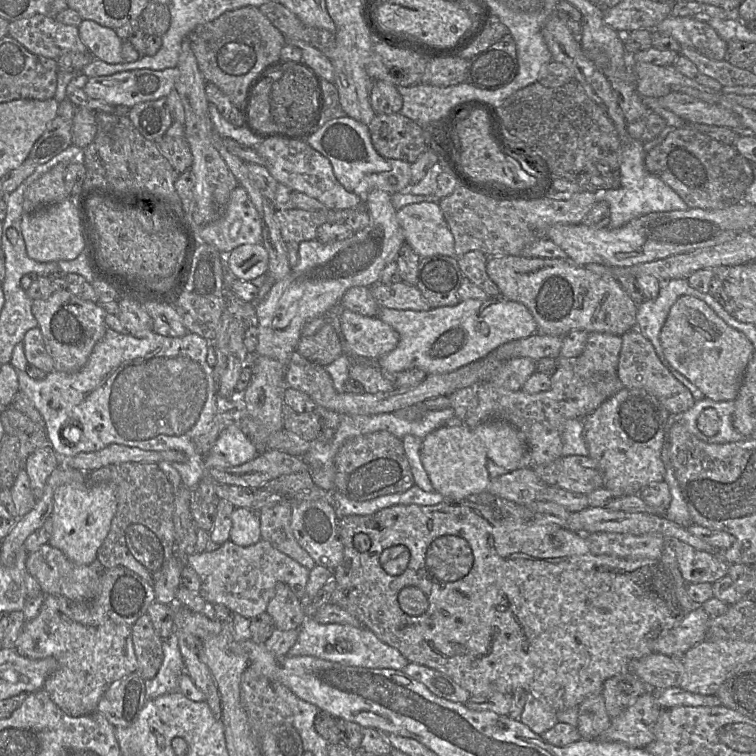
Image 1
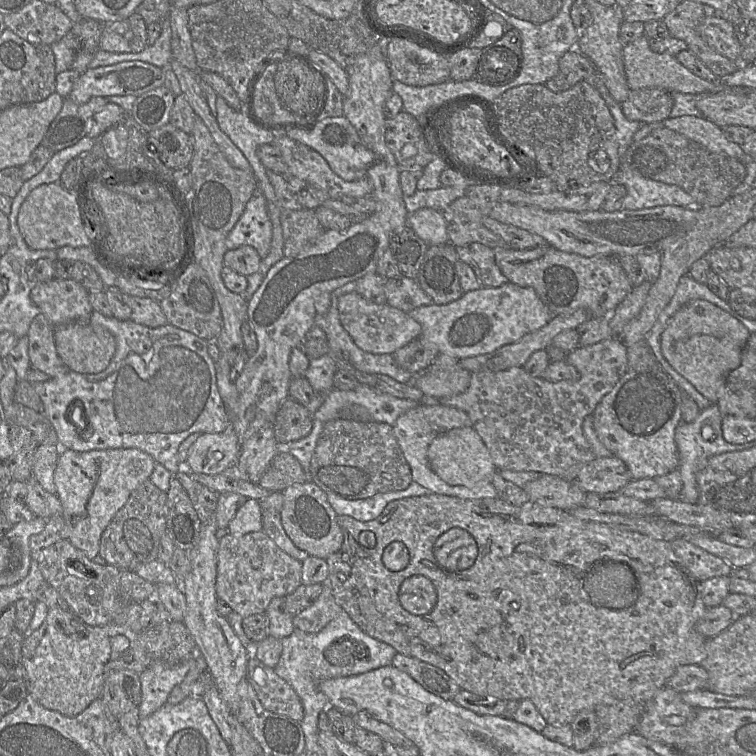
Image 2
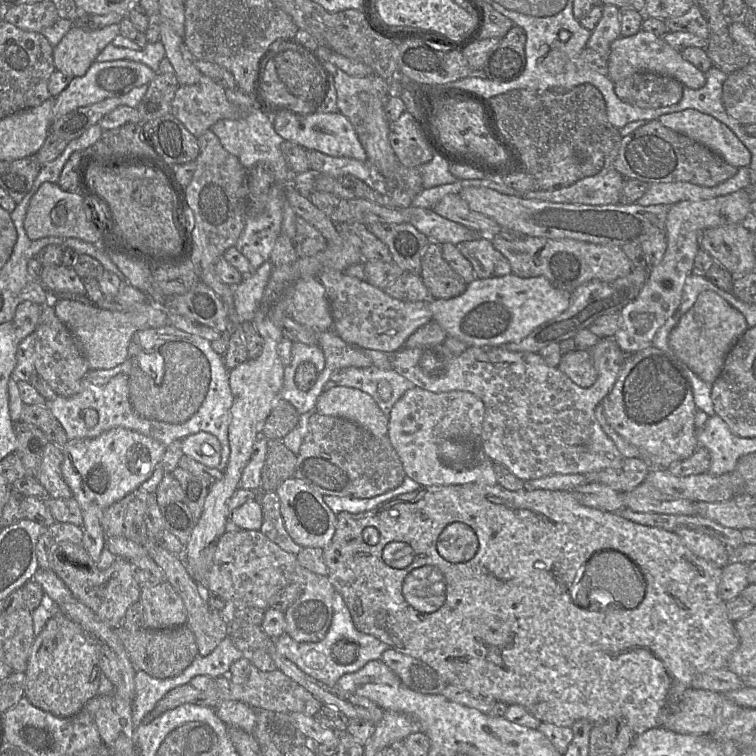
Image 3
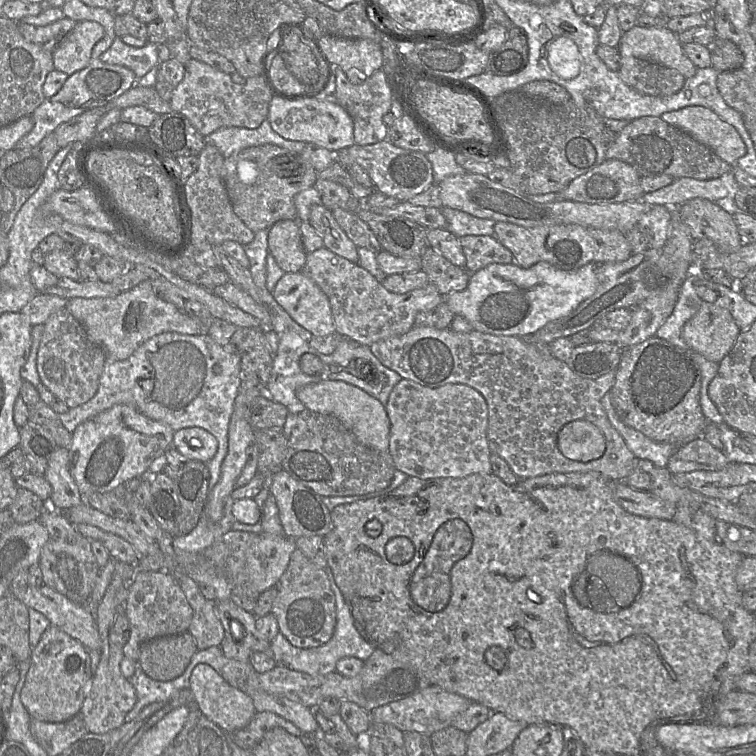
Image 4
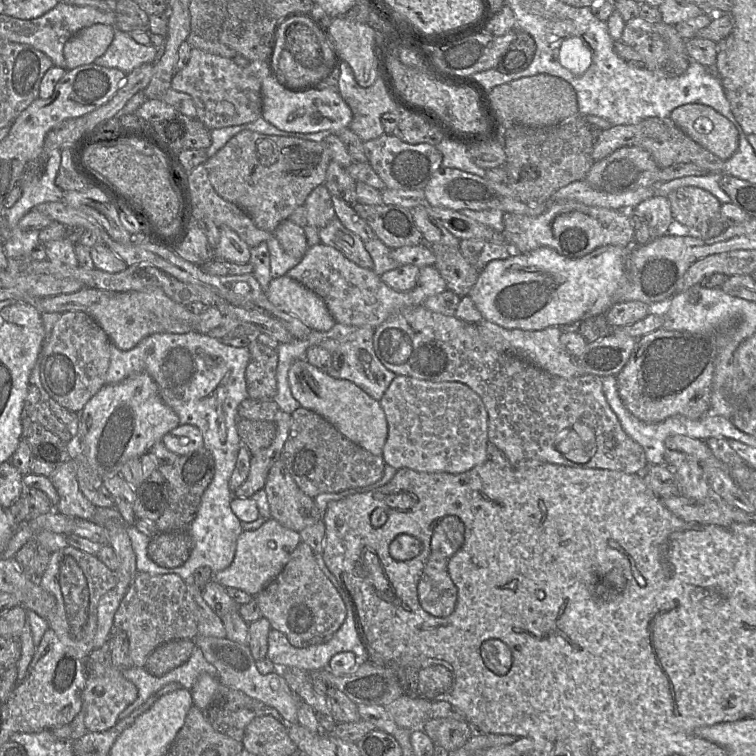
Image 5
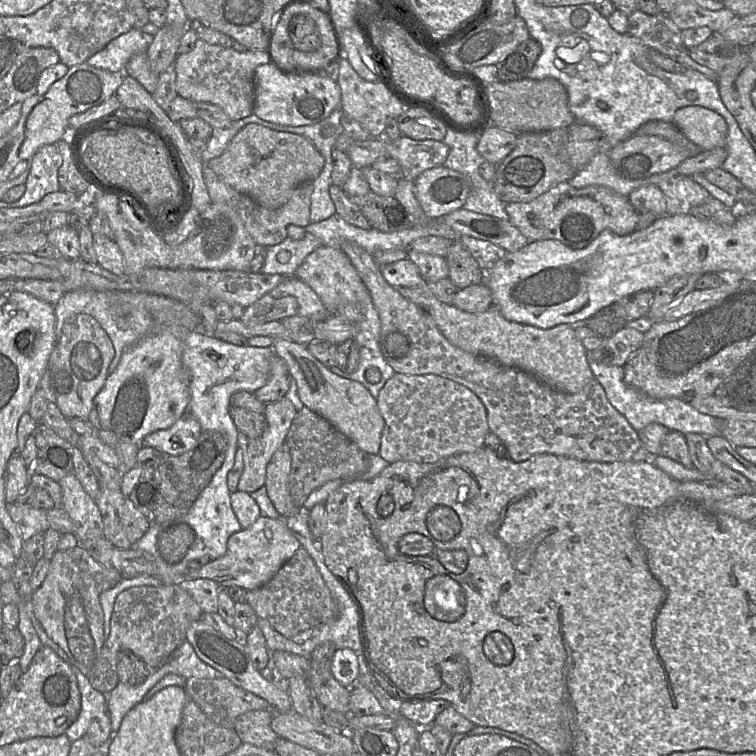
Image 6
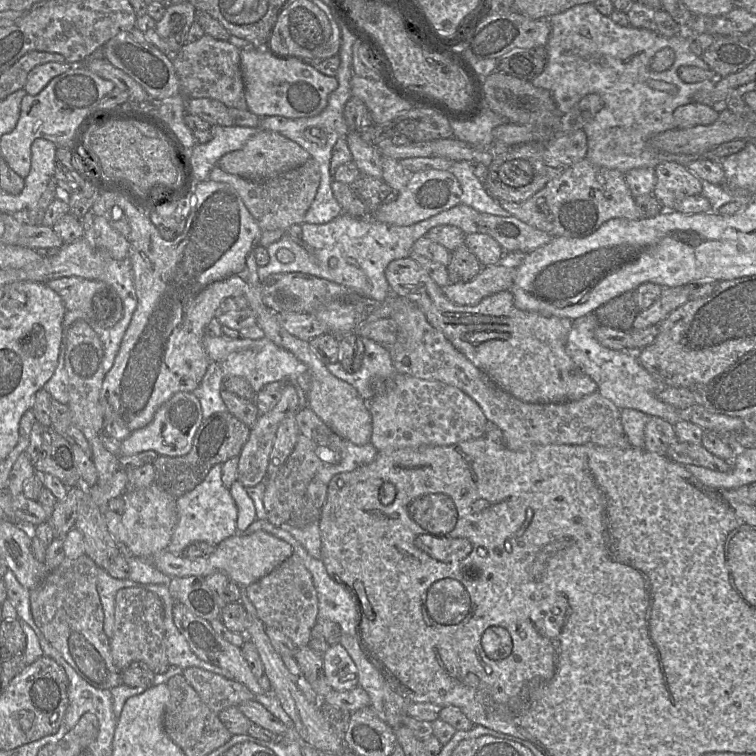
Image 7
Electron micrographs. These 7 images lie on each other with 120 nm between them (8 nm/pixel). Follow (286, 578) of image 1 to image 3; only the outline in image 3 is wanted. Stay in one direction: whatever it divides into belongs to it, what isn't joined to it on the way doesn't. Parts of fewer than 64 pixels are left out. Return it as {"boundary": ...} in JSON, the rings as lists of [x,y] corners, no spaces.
{"boundary":[[[260,530],[225,532],[217,543],[206,586],[200,587],[218,594],[236,609],[254,607],[264,611],[270,599],[292,583],[297,564],[297,555],[281,549]]]}

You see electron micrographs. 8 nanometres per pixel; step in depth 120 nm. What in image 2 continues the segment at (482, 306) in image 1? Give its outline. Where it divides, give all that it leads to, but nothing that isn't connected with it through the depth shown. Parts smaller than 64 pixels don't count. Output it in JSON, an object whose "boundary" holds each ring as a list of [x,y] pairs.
{"boundary":[[[511,282],[495,288],[468,291],[448,304],[415,308],[408,315],[421,325],[419,338],[434,344],[439,353],[461,359],[495,351],[543,327],[552,314],[531,287]]]}

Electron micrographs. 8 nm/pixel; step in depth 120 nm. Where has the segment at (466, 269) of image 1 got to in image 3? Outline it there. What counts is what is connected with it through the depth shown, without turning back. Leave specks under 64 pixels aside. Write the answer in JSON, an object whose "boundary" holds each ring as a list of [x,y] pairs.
{"boundary":[[[487,236],[455,245],[471,263],[477,278],[492,278],[512,273],[508,260],[494,248]]]}

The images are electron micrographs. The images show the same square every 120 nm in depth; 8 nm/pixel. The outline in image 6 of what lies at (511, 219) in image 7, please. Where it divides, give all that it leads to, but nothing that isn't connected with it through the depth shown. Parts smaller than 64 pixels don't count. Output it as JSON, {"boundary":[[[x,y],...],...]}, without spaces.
{"boundary":[[[463,207],[445,215],[444,220],[457,235],[489,241],[508,253],[517,252],[529,243],[509,220],[476,213]]]}

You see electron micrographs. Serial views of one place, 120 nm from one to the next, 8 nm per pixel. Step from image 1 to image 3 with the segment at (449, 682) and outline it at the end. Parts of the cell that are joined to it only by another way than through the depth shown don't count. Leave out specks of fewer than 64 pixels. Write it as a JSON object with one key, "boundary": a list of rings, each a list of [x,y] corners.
{"boundary":[[[389,648],[380,659],[410,690],[421,694],[441,694],[448,685],[425,662]]]}

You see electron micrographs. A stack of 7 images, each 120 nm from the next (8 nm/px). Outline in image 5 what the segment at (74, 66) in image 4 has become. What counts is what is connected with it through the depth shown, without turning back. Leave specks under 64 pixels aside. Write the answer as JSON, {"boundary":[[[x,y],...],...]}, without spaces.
{"boundary":[[[93,24],[73,35],[63,47],[66,70],[91,64],[102,56],[114,38],[114,27]]]}

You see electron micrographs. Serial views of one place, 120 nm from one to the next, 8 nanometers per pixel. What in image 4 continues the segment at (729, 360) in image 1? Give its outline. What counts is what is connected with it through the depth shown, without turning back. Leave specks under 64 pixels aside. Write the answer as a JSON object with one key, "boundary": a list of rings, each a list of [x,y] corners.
{"boundary":[[[702,299],[698,312],[682,328],[687,346],[716,363],[730,352],[740,333],[728,309]]]}

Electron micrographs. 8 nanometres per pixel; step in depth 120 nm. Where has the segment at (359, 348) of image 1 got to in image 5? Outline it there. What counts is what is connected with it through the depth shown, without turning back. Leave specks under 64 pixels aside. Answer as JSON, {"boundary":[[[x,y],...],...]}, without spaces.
{"boundary":[[[321,242],[308,247],[301,261],[286,275],[320,296],[335,323],[355,327],[376,328],[390,316],[406,308],[420,305],[428,297],[447,289],[443,277],[432,265],[420,268],[417,284],[413,289],[406,292],[395,291],[383,283],[372,269],[356,265],[337,249]]]}

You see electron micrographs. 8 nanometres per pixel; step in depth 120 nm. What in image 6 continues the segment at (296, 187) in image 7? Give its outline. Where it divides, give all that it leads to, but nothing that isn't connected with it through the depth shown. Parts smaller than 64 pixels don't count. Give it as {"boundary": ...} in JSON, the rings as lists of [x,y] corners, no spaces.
{"boundary":[[[204,163],[203,177],[211,202],[224,203],[232,207],[240,216],[247,232],[250,234],[256,245],[276,245],[287,238],[287,227],[289,225],[306,227],[310,223],[311,195],[314,189],[313,181],[306,181],[300,184],[289,201],[281,207],[269,209],[259,205],[249,196],[228,186],[212,169],[207,166],[207,164]]]}

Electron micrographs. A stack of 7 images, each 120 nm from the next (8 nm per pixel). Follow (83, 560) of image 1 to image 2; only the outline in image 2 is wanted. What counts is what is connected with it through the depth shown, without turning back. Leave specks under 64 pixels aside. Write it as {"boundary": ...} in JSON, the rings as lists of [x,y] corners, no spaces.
{"boundary":[[[112,448],[78,452],[61,449],[54,472],[56,495],[62,505],[66,539],[92,560],[100,549],[100,538],[131,492],[153,473],[156,461],[137,448]]]}

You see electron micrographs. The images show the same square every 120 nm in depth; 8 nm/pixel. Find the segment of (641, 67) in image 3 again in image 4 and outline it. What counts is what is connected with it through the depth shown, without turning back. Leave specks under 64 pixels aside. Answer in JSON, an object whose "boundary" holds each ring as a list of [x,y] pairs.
{"boundary":[[[638,24],[630,30],[623,32],[618,49],[630,51],[632,56],[653,61],[669,68],[676,69],[685,78],[690,78],[695,75],[697,67],[686,55],[683,49],[683,44],[678,38],[678,34],[664,27],[642,27]]]}

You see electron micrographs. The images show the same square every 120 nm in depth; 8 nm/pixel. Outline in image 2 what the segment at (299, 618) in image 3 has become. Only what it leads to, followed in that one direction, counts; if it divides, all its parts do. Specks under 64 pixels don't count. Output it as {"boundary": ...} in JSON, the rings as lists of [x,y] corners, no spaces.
{"boundary":[[[328,583],[323,584],[316,601],[293,616],[293,625],[306,633],[318,633],[338,616],[342,608],[336,603]]]}

